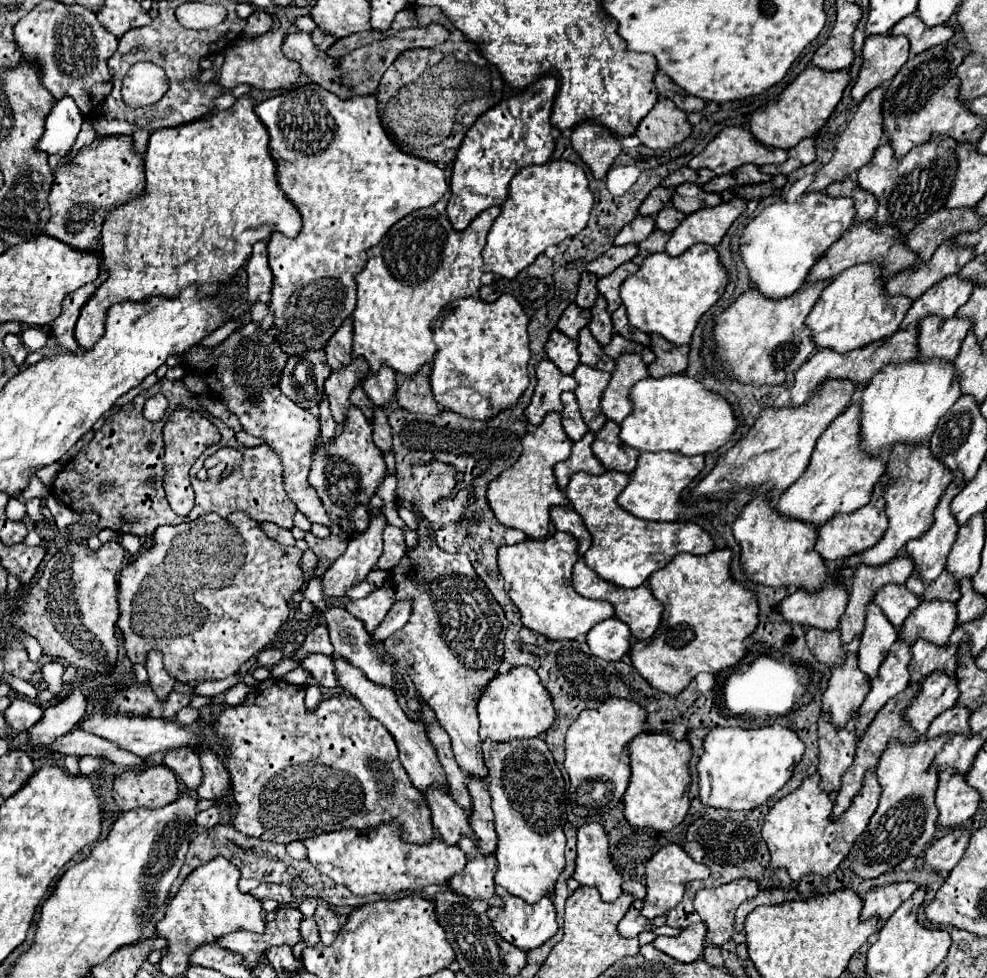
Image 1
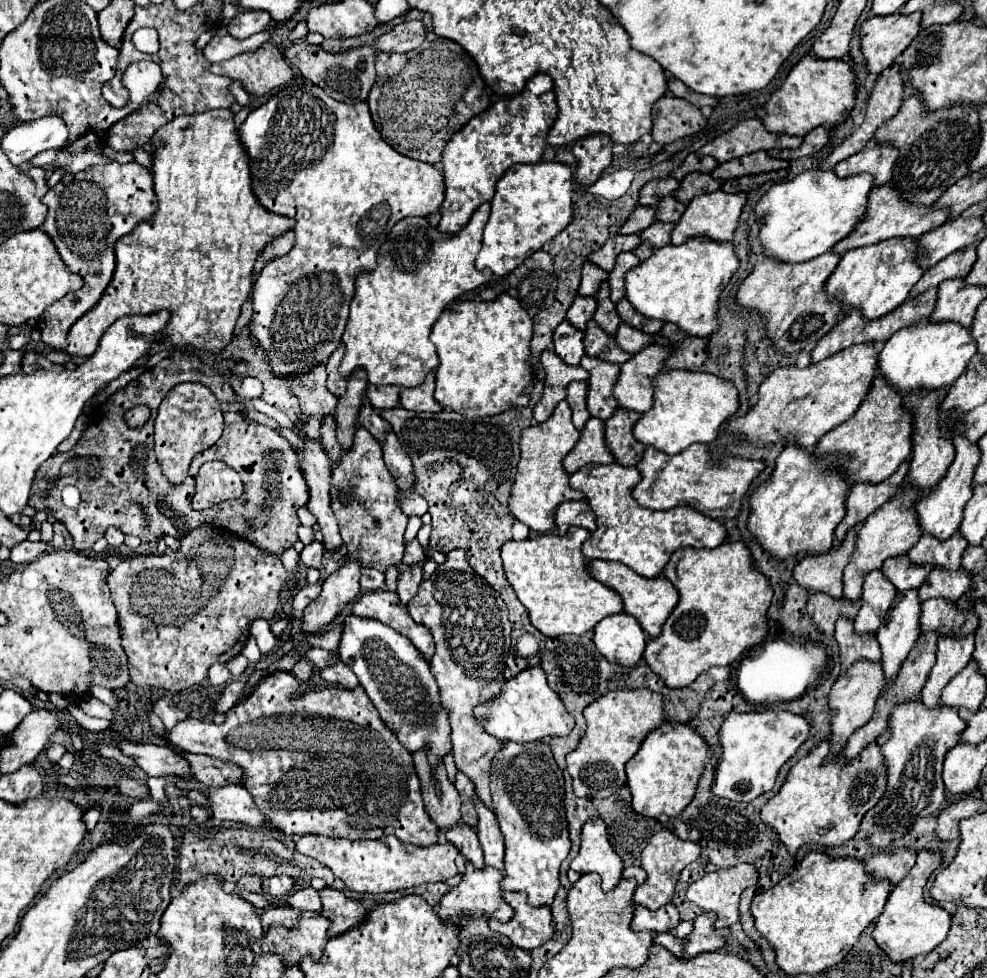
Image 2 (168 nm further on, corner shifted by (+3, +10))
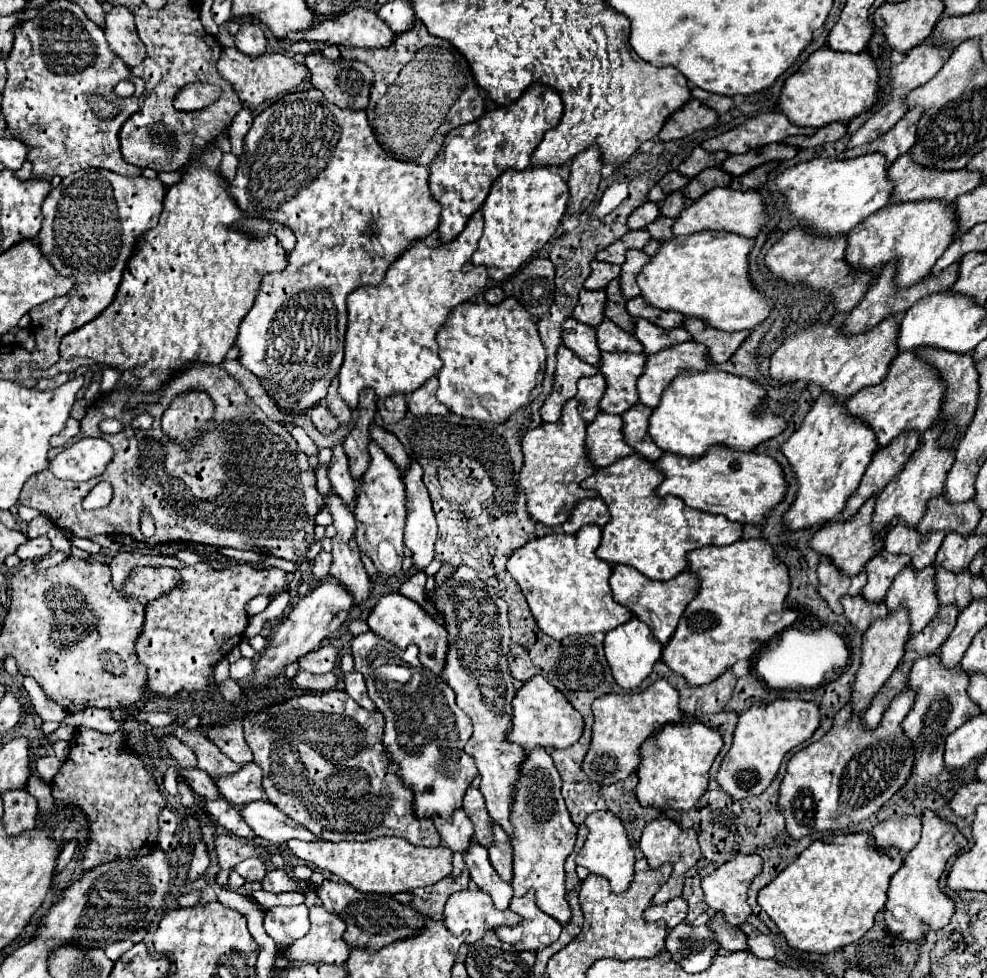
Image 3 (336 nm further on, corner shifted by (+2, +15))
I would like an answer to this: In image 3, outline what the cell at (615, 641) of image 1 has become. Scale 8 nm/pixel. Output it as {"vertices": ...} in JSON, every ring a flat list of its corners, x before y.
{"vertices":[[633,617,625,625,609,631,605,635,605,657,609,661,609,667,611,667,611,673,613,673,615,681,625,691,631,691,631,689,639,687,649,677,653,665,661,659,661,651,663,651,663,645,655,639,651,629,643,621,639,621,637,617]]}

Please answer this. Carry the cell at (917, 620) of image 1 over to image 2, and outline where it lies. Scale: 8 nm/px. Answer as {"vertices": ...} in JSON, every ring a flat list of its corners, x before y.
{"vertices":[[960,568,958,574,946,574,946,570,932,570,926,582,918,588,920,602,930,598,944,598,948,602,956,602,970,590,970,574,964,574]]}

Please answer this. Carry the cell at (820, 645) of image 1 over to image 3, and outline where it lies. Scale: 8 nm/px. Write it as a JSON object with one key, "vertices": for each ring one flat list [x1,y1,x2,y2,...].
{"vertices":[[821,559,817,575,819,575,819,593,835,613,843,613,843,607,839,603,839,599,843,595,857,595,857,593,861,593,863,585,867,583,865,571,857,573,855,577,845,577,833,565,831,559]]}

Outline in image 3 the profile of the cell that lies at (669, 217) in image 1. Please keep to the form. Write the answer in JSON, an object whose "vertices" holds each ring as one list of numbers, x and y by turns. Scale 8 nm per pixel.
{"vertices":[[675,191,671,193,663,203,661,203,661,215,663,217,671,217,671,219,677,219,681,215,683,209,687,209,693,201,687,199,681,191]]}

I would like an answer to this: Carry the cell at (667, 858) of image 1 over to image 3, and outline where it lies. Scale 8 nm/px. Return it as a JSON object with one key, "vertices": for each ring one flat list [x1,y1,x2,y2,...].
{"vertices":[[659,817,659,819,655,819,655,821,651,821,651,823,645,825,639,845,641,845,641,851,645,853,651,869,661,867,663,863,671,863,671,865,673,865,671,877,669,877,667,883,655,893,653,903,655,903,655,905,663,905,663,903,679,897,679,895,683,893,683,881,685,881,687,869,691,869,691,867,699,861,699,857,701,857,701,851,699,851,699,845,697,845,697,833,695,833,693,829,687,829,687,831,681,829,675,821,671,821,671,819,667,819,667,817]]}

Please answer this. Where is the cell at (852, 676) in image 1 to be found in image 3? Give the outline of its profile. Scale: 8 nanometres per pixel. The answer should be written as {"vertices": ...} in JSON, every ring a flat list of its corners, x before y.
{"vertices":[[861,595,855,597,841,597,841,603,845,607,845,617,863,633,875,619,885,617,889,613,885,601,881,603,867,603]]}

